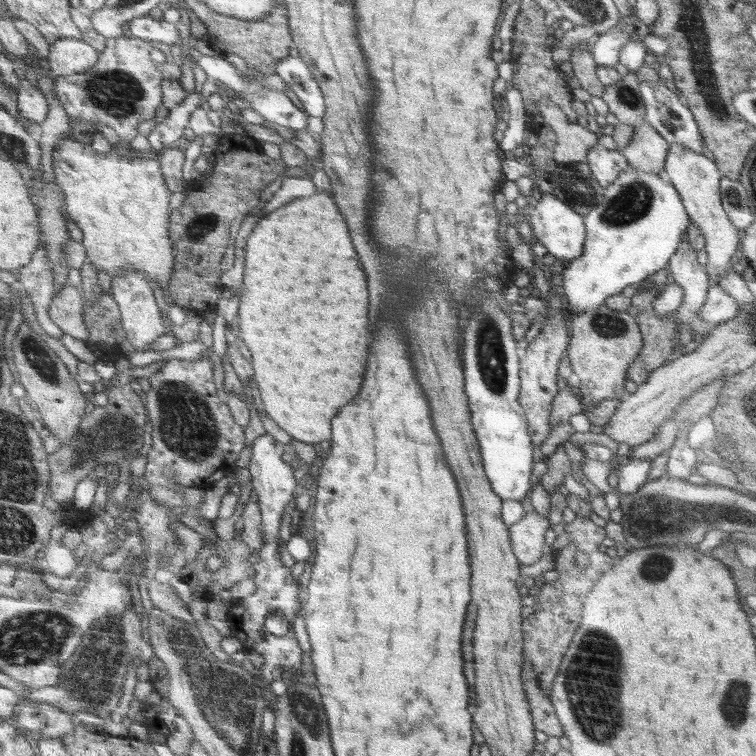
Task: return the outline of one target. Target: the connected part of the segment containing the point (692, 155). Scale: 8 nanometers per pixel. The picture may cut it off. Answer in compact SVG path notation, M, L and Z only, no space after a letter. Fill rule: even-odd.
M675 142L669 145L663 169L683 198L691 222L698 226L698 230L704 236L704 250L708 261L703 267L707 271L707 277L712 278L712 282L718 282L727 276L726 270L732 266L732 256L739 249L740 236L742 236L742 232L738 232L739 229L728 218L721 202L720 182L724 176L717 163L711 162L704 154L688 150Z

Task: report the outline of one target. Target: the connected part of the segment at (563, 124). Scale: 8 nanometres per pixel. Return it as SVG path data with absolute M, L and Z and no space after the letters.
M540 99L537 109L556 134L554 161L558 165L586 162L598 136L588 132L583 121L573 123L568 120L564 110L550 99Z

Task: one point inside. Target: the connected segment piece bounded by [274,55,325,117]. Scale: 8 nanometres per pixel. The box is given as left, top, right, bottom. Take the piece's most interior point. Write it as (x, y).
(293, 70)

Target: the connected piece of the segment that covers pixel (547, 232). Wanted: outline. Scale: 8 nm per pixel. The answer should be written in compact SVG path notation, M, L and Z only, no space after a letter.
M542 192L540 200L534 202L533 207L529 224L535 238L544 244L548 252L562 261L574 260L582 256L586 238L584 217L547 192Z

